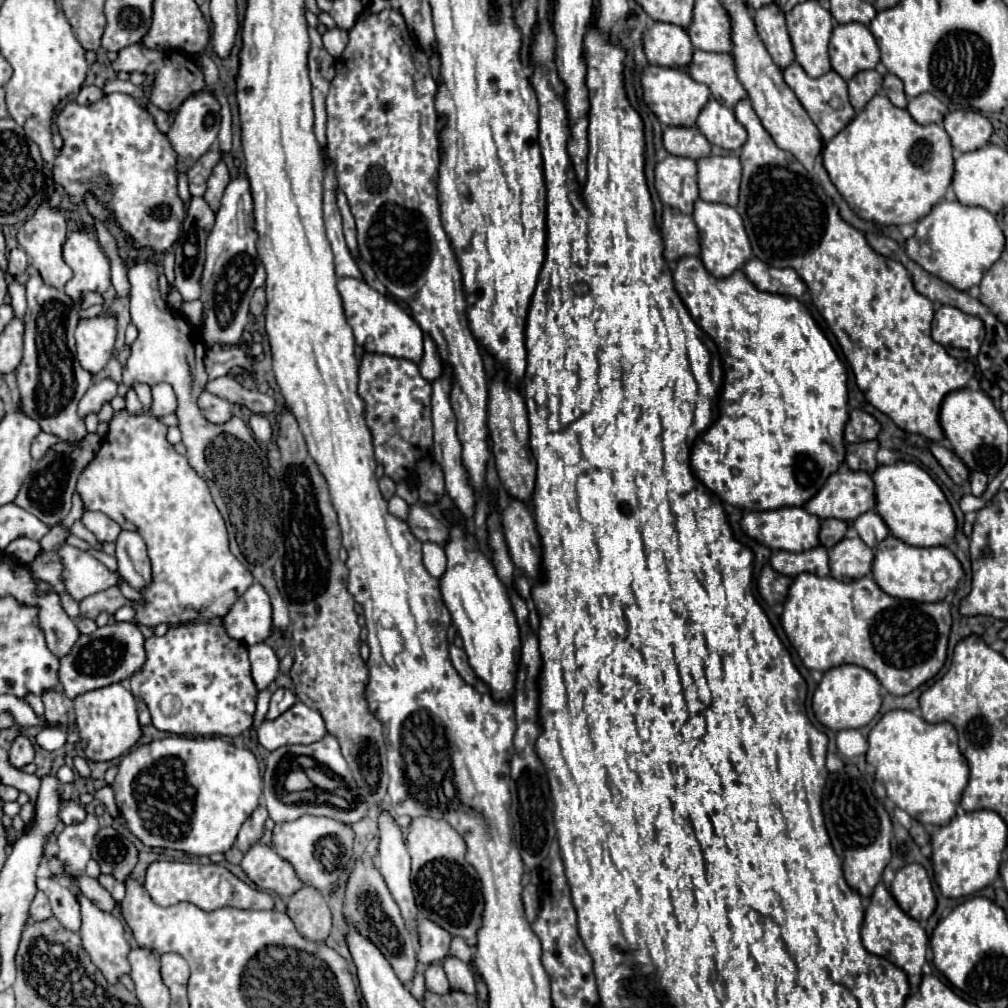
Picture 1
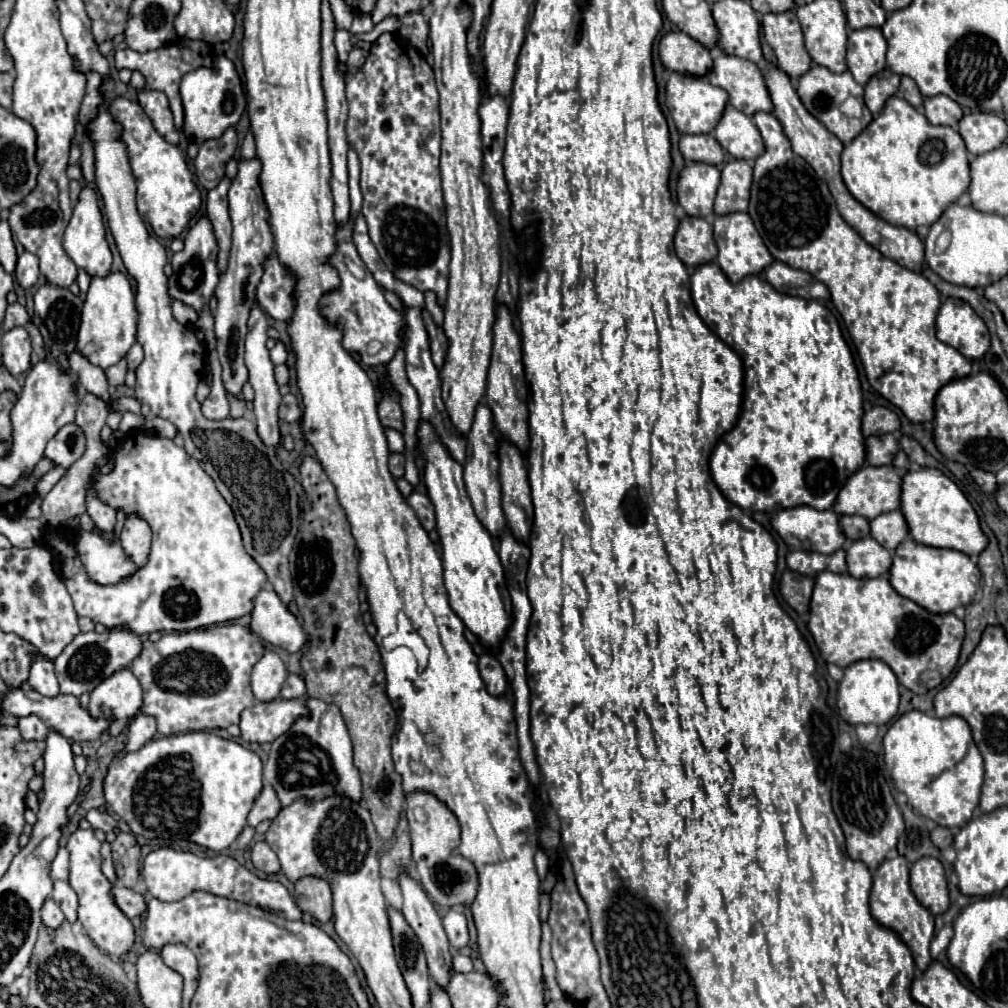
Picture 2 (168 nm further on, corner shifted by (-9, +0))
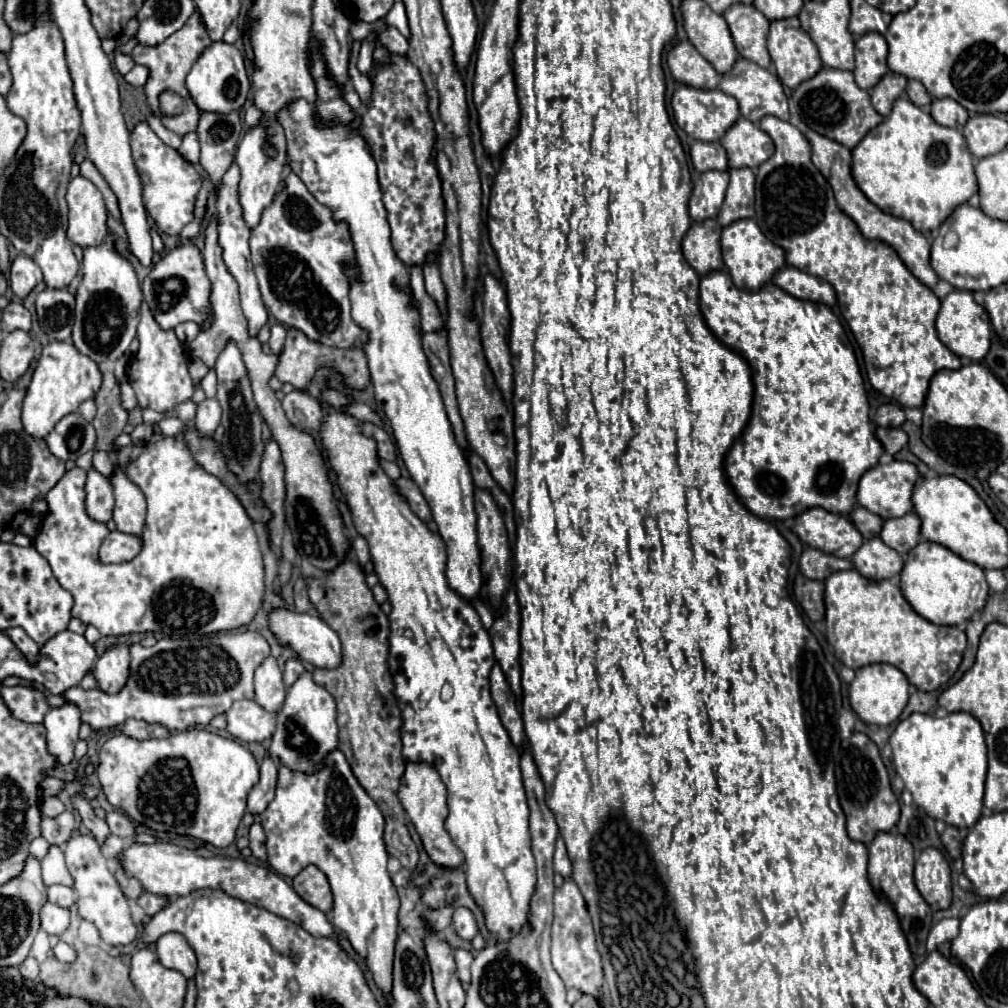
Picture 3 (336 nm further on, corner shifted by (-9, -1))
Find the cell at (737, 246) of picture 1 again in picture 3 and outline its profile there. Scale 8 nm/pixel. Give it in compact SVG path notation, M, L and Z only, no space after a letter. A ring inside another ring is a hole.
M739 219L721 231L721 249L725 267L735 283L735 287L745 291L759 291L771 281L771 277L785 265L785 253L781 247L773 245L757 227L753 219Z

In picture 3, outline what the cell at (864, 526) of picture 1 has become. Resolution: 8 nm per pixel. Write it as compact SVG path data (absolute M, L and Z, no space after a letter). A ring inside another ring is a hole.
M907 513L903 517L887 519L881 529L881 539L899 555L907 555L919 539L919 517L915 513Z

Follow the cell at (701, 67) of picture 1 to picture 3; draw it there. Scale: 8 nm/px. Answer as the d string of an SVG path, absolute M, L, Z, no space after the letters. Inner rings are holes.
M739 59L739 61L733 65L733 69L721 77L719 89L721 89L723 93L735 97L737 103L739 103L741 115L743 115L745 119L753 121L753 123L757 123L757 121L759 121L761 117L765 117L765 115L775 115L775 117L779 117L779 119L789 119L787 97L785 97L785 93L783 93L783 87L781 87L779 79L777 79L771 71L759 67L757 63L751 63L751 61L747 61L747 59Z

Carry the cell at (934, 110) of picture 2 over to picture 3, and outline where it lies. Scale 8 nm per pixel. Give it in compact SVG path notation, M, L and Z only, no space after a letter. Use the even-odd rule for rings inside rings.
M943 97L943 99L933 99L933 103L931 103L931 117L939 125L953 127L953 129L961 131L963 125L967 123L969 115L957 101L953 101L949 97Z

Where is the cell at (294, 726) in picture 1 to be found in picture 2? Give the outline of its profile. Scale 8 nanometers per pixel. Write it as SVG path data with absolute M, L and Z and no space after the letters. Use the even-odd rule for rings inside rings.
M273 700L257 702L253 708L241 712L241 738L245 742L273 742L279 734L285 734L291 728L291 722L307 714L303 700Z

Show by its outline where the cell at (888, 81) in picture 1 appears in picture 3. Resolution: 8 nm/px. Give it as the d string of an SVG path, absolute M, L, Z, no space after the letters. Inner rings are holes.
M909 79L907 81L907 97L917 105L917 107L921 107L921 109L927 109L929 105L931 105L931 97L927 95L927 91L925 91L925 87L919 83L919 81L915 81L915 79Z

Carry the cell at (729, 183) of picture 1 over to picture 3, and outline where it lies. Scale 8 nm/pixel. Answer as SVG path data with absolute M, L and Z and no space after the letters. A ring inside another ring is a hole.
M749 167L729 169L729 187L725 193L723 207L717 215L719 225L729 225L737 219L753 217L753 199L755 197L755 175Z

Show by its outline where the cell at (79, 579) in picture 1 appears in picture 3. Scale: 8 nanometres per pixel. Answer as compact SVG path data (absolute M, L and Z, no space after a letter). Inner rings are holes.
M111 531L99 547L99 561L123 563L123 561L131 561L139 551L141 551L141 539L121 531Z

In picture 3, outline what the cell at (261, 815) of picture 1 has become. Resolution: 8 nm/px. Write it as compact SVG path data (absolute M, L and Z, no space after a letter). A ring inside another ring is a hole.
M265 757L261 765L261 781L251 789L249 801L247 801L247 811L251 815L261 815L267 809L267 803L275 799L277 773L279 773L279 765L271 757Z

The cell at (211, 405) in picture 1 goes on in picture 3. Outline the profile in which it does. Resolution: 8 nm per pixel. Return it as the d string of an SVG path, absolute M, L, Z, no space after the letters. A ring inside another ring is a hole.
M205 399L199 403L197 407L197 415L195 415L195 429L203 435L213 433L217 429L217 425L221 423L221 407L217 399Z

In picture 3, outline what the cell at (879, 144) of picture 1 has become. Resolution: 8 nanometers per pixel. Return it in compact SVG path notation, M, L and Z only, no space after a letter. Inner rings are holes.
M899 97L893 103L891 115L879 127L871 129L851 151L851 155L851 175L857 187L863 191L863 195L867 195L867 199L871 199L871 203L875 203L881 211L909 221L921 233L937 229L957 205L965 203L973 193L977 193L973 159L963 133L957 129L937 125L929 113L915 107L905 97Z

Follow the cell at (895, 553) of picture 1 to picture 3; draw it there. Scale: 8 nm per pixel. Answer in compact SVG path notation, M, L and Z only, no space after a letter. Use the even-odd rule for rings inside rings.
M919 541L917 547L907 553L899 587L911 607L935 625L959 625L971 619L973 613L985 605L989 595L989 587L979 565L965 561L947 547L931 541Z

